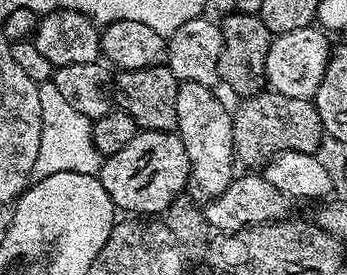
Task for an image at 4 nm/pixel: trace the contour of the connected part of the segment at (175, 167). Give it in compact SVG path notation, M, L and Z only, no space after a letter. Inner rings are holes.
M138 130L137 136L119 153L104 156L99 178L118 212L134 211L137 217L157 217L186 190L185 182L190 182L187 151L176 133Z

